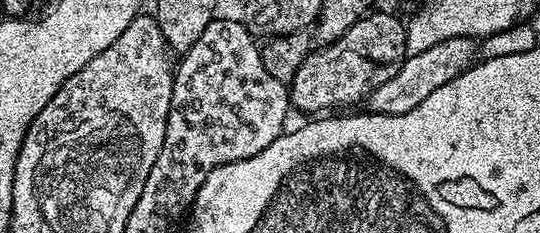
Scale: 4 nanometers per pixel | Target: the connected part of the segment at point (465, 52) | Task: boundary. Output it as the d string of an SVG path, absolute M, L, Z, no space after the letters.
M472 37L447 39L445 42L435 43L433 47L427 48L427 51L422 51L419 55L407 56L402 66L399 67L398 73L392 75L387 83L375 87L373 93L367 98L368 112L403 115L419 107L419 103L423 103L423 99L427 99L431 91L443 87L443 83L451 83L451 79L465 72L470 65L474 64L474 61L475 41Z

